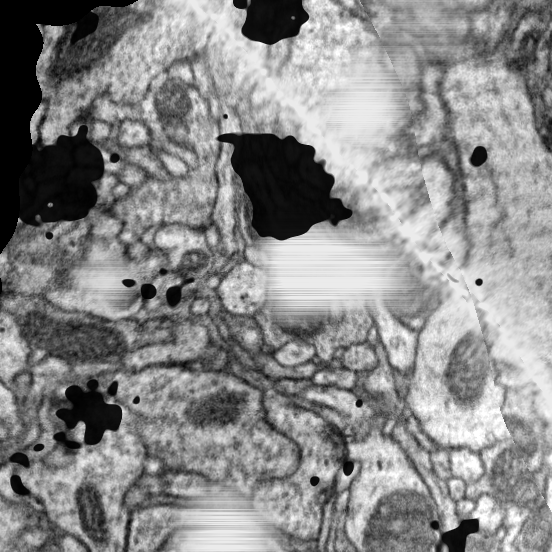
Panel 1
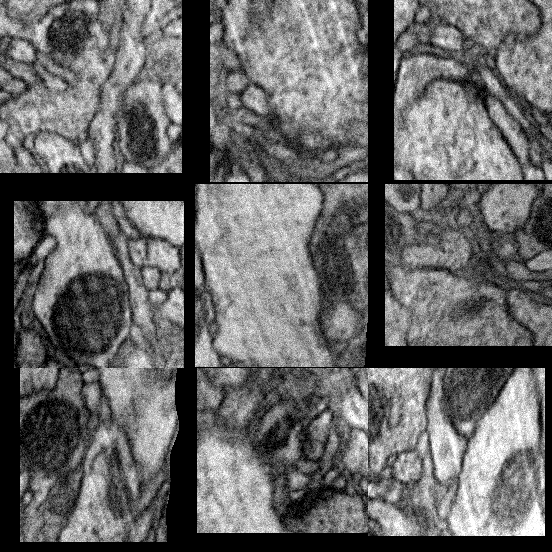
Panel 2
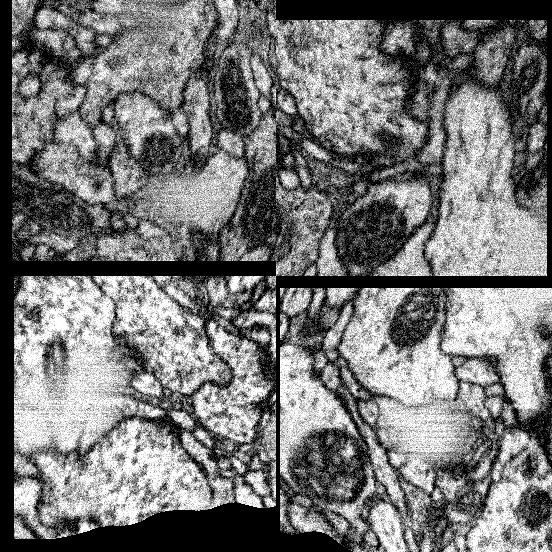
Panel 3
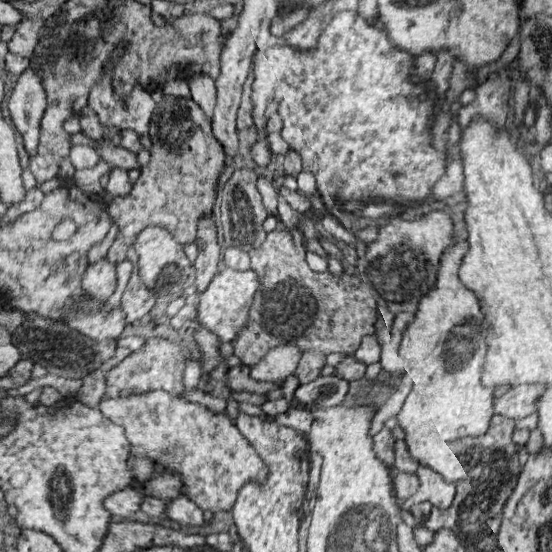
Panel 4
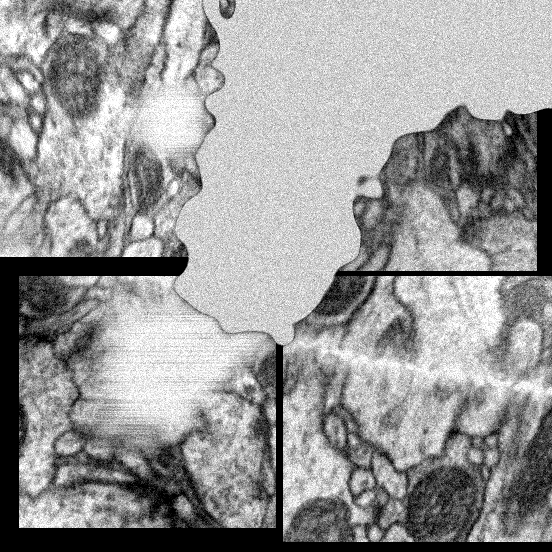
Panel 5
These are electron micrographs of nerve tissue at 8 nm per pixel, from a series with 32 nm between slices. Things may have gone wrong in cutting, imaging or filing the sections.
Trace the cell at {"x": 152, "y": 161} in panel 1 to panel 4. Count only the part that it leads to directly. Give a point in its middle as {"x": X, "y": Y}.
{"x": 116, "y": 155}

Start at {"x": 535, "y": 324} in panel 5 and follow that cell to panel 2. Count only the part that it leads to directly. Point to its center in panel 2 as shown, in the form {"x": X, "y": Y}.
{"x": 340, "y": 323}

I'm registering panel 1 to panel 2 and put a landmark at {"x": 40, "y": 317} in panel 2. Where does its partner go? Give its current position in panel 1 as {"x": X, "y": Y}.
{"x": 354, "y": 542}

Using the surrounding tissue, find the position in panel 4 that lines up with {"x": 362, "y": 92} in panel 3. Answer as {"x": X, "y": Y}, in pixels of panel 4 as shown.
{"x": 379, "y": 128}

